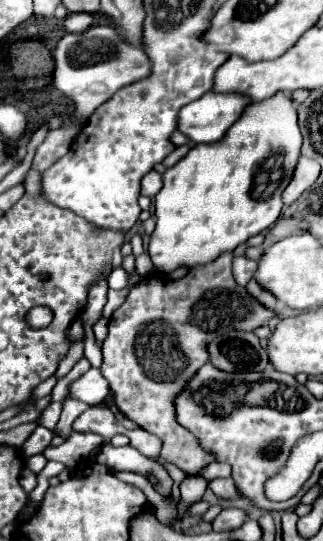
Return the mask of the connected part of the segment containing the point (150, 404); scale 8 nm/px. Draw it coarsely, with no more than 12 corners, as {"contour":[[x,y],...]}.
{"contour":[[226,252],[142,280],[100,370],[118,408],[188,474],[214,462],[174,400],[230,328],[278,314]]}

